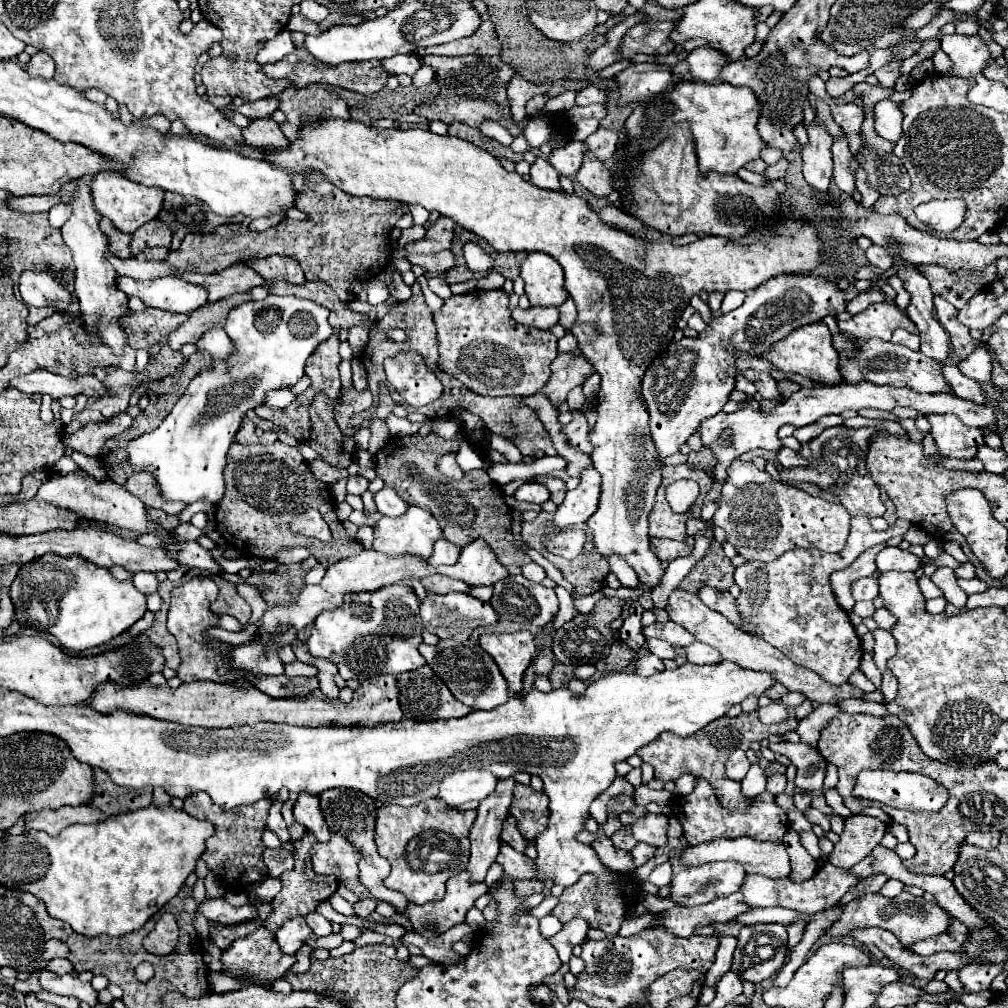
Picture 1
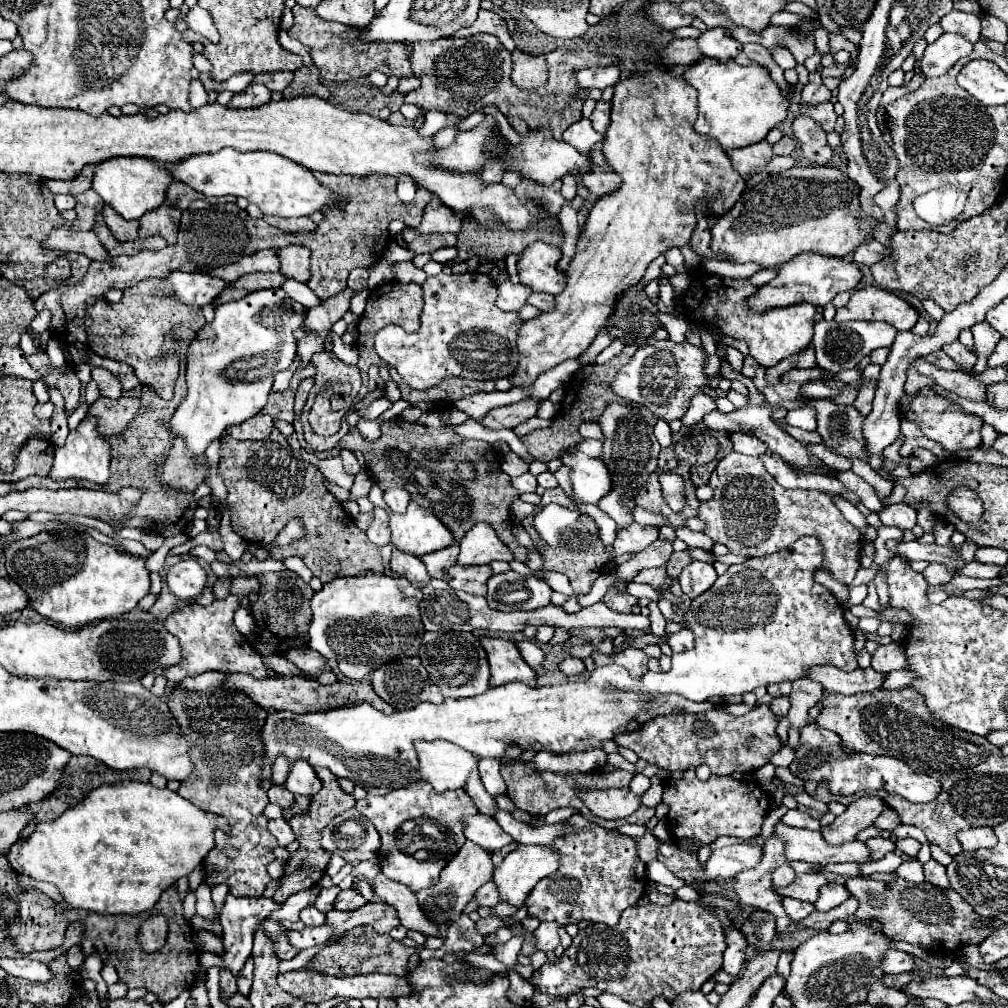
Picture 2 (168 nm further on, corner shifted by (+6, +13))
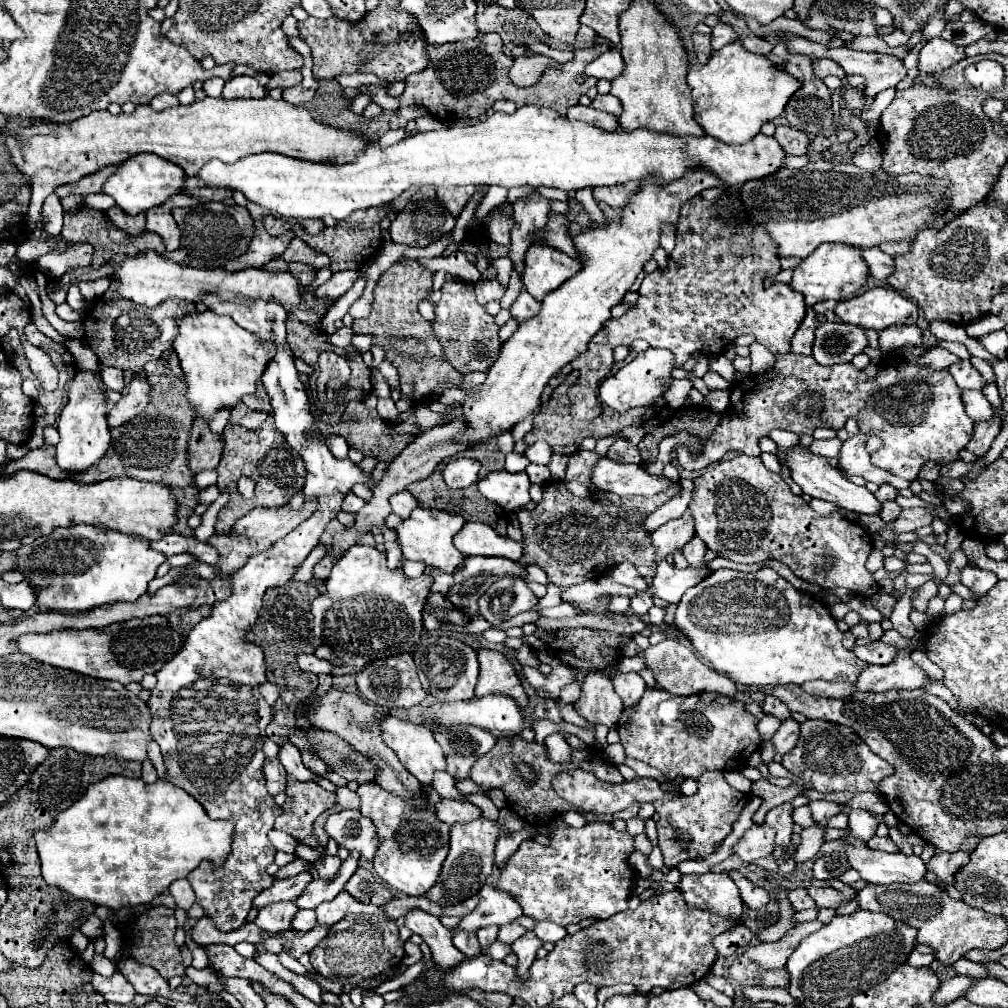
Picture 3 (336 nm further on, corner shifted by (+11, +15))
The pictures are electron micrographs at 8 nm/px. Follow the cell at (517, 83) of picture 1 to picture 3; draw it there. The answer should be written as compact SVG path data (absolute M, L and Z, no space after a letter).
M536 54L536 56L520 56L514 60L514 66L510 70L510 80L516 84L516 86L532 86L538 82L538 78L542 76L542 72L552 66L556 68L558 64L548 58L548 56L542 56L542 54Z

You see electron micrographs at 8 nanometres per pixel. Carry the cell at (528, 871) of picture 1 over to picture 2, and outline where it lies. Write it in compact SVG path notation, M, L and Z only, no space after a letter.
M475 814L473 818L467 818L465 826L467 840L475 842L487 852L497 852L507 844L513 844L513 838L501 830L501 826L493 818L483 818L483 814Z

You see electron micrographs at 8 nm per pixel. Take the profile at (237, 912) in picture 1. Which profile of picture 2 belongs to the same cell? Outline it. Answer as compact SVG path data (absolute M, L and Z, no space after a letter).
M227 894L227 900L223 904L223 910L219 914L219 924L223 928L223 944L225 950L221 956L215 956L211 952L203 952L199 958L199 964L207 970L211 966L219 966L219 968L229 968L235 976L239 976L239 970L243 968L245 960L251 956L251 948L253 948L253 934L255 934L255 922L253 918L267 918L273 910L277 910L279 904L275 904L271 898L251 898L251 896L233 896Z

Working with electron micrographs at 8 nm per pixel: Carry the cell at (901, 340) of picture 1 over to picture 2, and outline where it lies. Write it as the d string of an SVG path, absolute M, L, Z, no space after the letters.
M819 320L815 322L815 336L813 336L813 346L817 354L817 366L839 372L839 370L849 370L859 364L863 356L867 356L871 350L877 348L887 348L895 340L895 326L887 322L835 322L835 320Z

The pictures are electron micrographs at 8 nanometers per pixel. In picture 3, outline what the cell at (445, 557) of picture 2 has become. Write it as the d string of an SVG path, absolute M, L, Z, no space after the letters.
M430 566L426 568L426 574L432 574L432 578L434 578L434 584L432 584L430 592L448 594L450 588L454 586L454 576L452 576L452 574L444 574L444 572L440 572L440 570L436 570L436 568L430 568Z

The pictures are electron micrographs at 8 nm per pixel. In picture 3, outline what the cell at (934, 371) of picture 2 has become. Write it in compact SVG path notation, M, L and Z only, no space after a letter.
M962 392L962 400L964 400L964 406L966 406L966 414L974 422L984 422L984 420L994 418L992 406L982 392Z

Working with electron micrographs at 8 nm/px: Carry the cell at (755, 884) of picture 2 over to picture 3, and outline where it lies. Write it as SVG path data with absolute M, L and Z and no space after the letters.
M784 802L766 814L766 824L776 828L776 844L780 844L784 848L788 848L790 838L792 838L792 828L794 828L792 810L794 810L792 804Z

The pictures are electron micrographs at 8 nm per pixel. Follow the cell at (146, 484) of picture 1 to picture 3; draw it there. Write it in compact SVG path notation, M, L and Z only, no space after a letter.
M196 418L192 428L192 438L188 442L188 464L194 474L204 468L218 468L224 450L224 438L214 434L206 420Z

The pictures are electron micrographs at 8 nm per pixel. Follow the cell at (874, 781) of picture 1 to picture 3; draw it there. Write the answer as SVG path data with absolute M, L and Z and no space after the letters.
M804 720L800 724L800 738L798 744L784 756L782 766L792 772L794 776L800 776L814 784L818 792L878 792L878 784L882 778L894 774L894 766L890 766L886 760L876 756L864 742L858 738L858 734L842 724L832 724L826 720Z

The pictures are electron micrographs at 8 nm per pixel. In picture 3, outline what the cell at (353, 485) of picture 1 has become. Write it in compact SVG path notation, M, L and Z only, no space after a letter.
M330 434L326 438L326 446L330 448L330 452L336 456L336 458L348 458L348 444L342 436L336 436L336 434Z

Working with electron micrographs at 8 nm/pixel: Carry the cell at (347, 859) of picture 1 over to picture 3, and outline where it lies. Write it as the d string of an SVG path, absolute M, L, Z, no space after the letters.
M358 810L332 814L326 822L326 832L338 842L338 846L358 850L364 860L372 860L380 844L374 822L370 818L364 818Z

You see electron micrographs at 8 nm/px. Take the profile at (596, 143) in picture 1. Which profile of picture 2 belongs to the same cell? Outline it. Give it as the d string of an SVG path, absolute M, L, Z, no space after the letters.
M597 102L595 110L591 114L591 122L599 134L605 134L609 128L609 114L611 114L611 104L609 102Z

